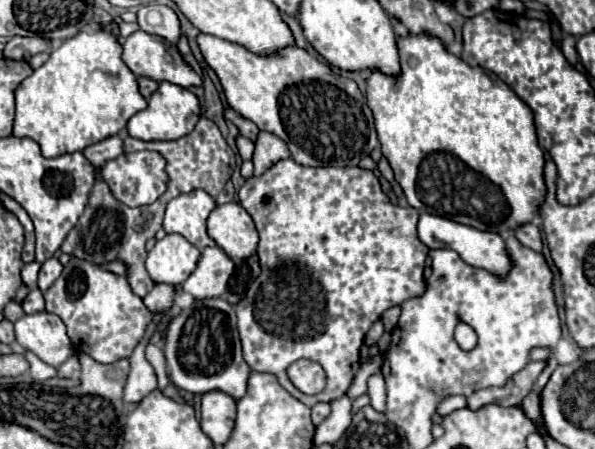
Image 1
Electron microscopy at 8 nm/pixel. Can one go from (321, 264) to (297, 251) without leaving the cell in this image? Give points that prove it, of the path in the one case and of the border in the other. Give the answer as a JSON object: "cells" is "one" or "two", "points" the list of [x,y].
{"cells":"one","points":[[307,256]]}

